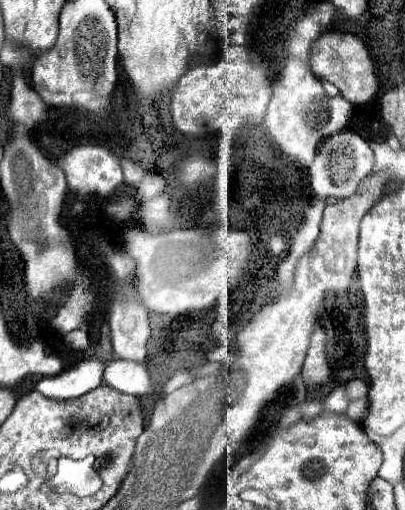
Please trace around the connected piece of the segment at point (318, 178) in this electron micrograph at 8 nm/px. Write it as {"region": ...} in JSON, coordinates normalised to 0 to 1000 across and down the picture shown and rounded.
{"region":[[[874,259],[825,263],[800,278],[800,286],[785,294],[785,302],[775,310],[775,322],[765,325],[770,373],[790,392],[800,392],[810,384],[859,388],[884,369],[889,353],[919,337],[919,322],[923,322],[923,302],[919,302],[914,282],[899,271],[889,271]]]}

